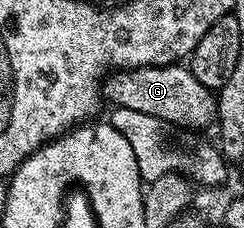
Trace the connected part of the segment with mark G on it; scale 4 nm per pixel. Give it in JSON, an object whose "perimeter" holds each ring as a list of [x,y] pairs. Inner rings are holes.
{"perimeter":[[[176,65],[150,66],[148,68],[113,70],[103,78],[101,96],[119,109],[143,112],[159,118],[165,124],[194,127],[210,126],[217,116],[217,98],[192,75],[189,66]]]}

